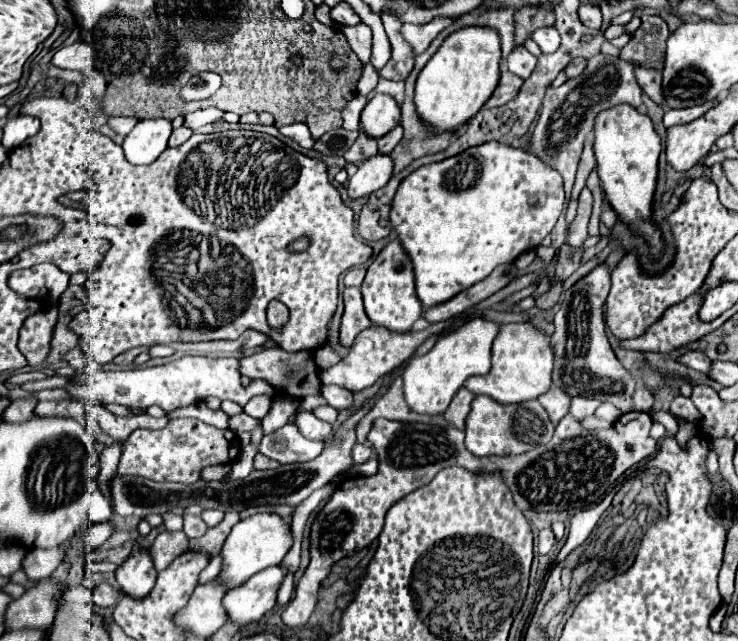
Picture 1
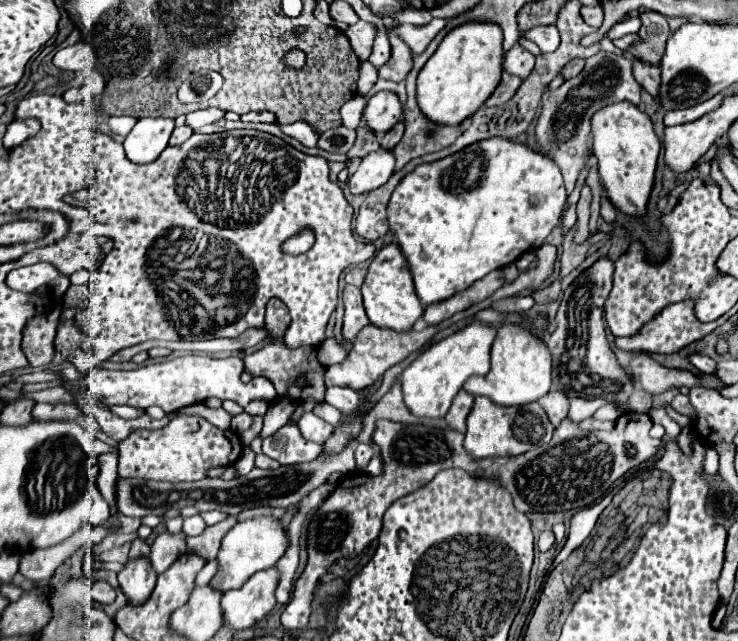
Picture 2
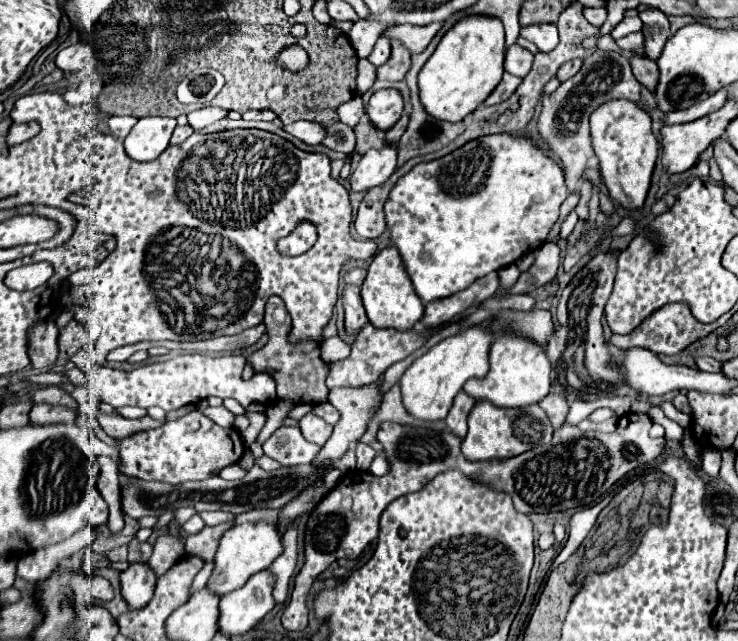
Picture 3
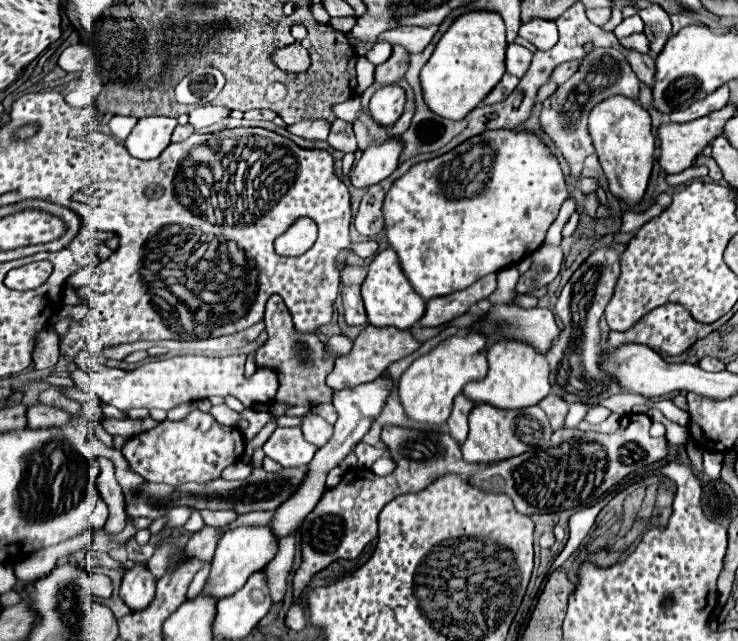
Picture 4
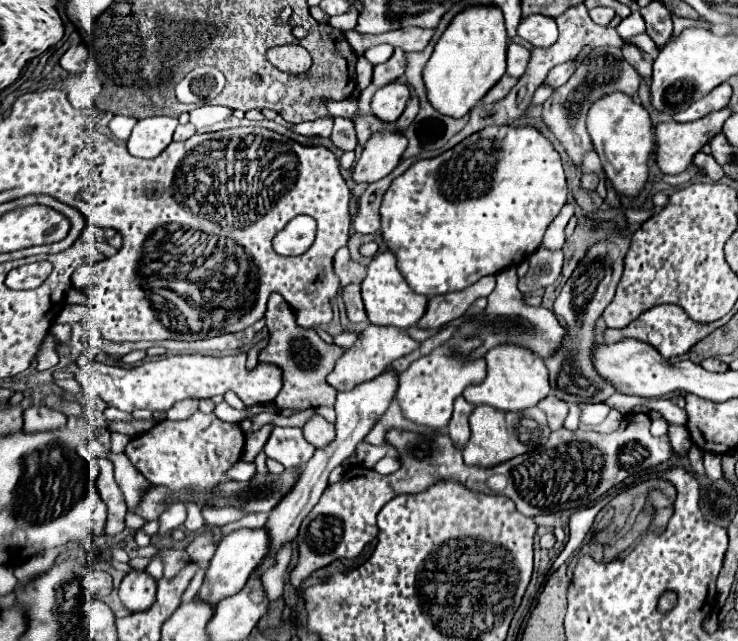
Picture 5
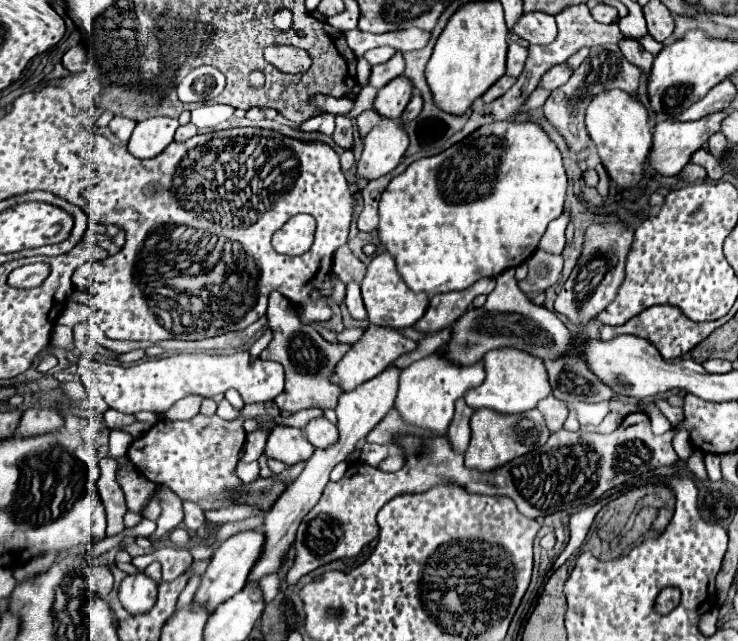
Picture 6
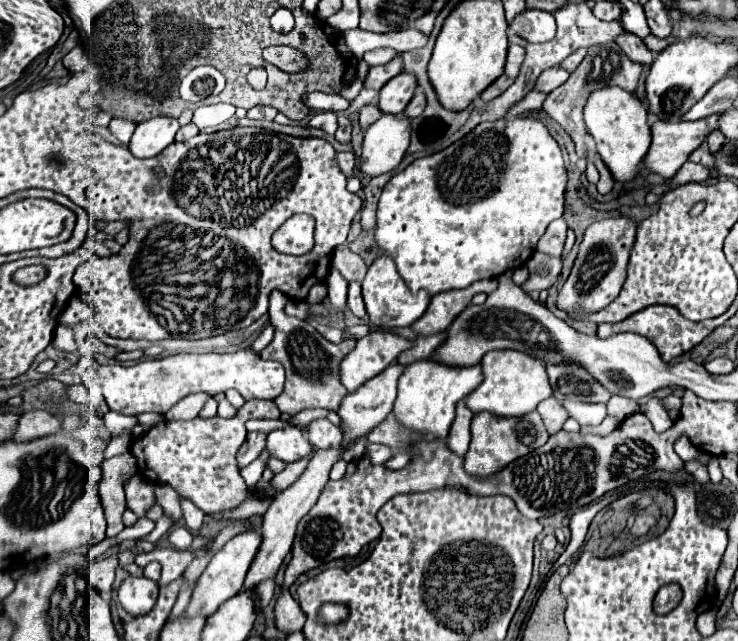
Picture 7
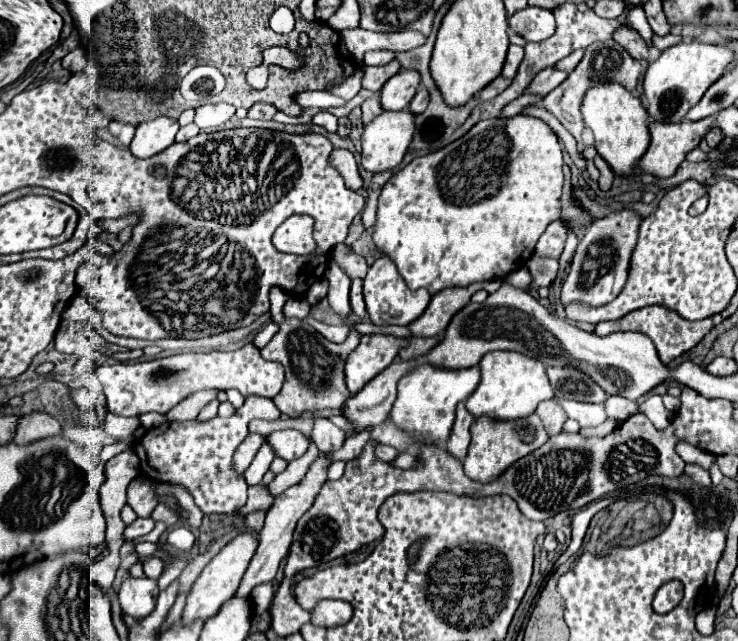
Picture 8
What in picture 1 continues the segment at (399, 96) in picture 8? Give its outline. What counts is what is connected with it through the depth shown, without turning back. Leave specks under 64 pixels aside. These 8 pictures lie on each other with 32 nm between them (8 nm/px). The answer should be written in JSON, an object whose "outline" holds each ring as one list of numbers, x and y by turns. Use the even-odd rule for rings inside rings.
{"outline":[[376,94,362,110,360,122,368,136,380,138,400,122,400,104,388,94]]}

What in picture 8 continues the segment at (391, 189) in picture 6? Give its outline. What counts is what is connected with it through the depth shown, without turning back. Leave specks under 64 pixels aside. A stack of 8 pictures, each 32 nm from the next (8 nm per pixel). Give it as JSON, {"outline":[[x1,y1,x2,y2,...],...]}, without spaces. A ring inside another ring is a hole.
{"outline":[[516,114,512,118,496,118,496,120,478,122,462,138,450,142,448,146,444,146,436,152,430,152,426,156,414,158,408,166,404,166,400,172,396,172,384,184,380,198,378,198,378,216,376,216,372,240,382,254,392,258,392,262,396,264,398,272,402,274,402,278,410,290,426,288,430,294,436,294,444,288,468,286,468,284,484,282,484,280,500,280,500,278,508,276,510,272,526,266,526,262,534,254,534,246,536,246,540,234,546,230,546,226,550,222,560,218,560,194,562,194,562,184,564,184,562,164,564,164,564,160,562,160,562,146,558,142,558,136,544,120,526,116,526,114]]}

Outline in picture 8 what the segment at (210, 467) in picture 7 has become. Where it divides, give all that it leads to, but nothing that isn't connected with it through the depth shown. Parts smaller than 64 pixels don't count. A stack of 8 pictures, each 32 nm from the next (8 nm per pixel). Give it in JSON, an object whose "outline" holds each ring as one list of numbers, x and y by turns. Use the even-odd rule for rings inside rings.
{"outline":[[248,396,244,406,228,418,212,418,206,422,164,422,148,430,134,446,140,458,140,472,158,482,174,482,192,492,194,502,204,514,238,512,248,498,248,484,232,472,232,454,238,444,248,436,248,424,256,418,278,420,280,410,270,398]]}

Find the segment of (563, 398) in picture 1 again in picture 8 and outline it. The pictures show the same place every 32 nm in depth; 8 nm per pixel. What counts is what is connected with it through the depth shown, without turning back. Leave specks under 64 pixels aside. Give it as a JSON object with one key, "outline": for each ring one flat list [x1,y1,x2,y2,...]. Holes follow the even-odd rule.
{"outline":[[546,400,538,406,536,414,540,416,544,430,548,432,548,436,556,436,558,432,562,432,562,426,566,422,566,412,556,404,556,400]]}

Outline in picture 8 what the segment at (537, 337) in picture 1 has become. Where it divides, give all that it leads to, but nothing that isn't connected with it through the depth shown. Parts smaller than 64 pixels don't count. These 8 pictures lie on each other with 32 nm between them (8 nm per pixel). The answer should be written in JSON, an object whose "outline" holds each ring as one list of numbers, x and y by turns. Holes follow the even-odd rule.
{"outline":[[488,352,480,360,480,384,466,400,466,408,474,418,488,416,492,420,518,420,536,412,538,404,554,398,554,390,550,388,544,364,540,360,532,360,520,352]]}

